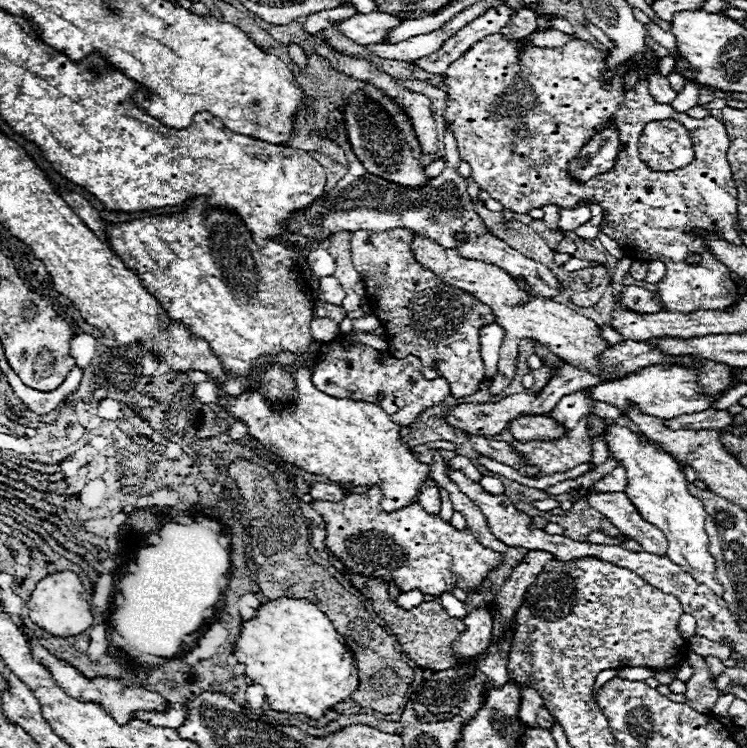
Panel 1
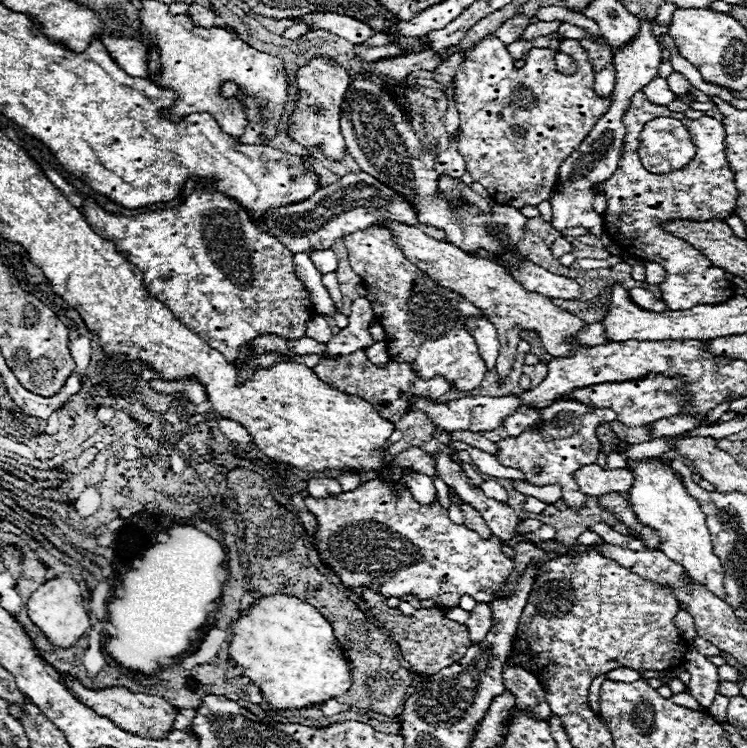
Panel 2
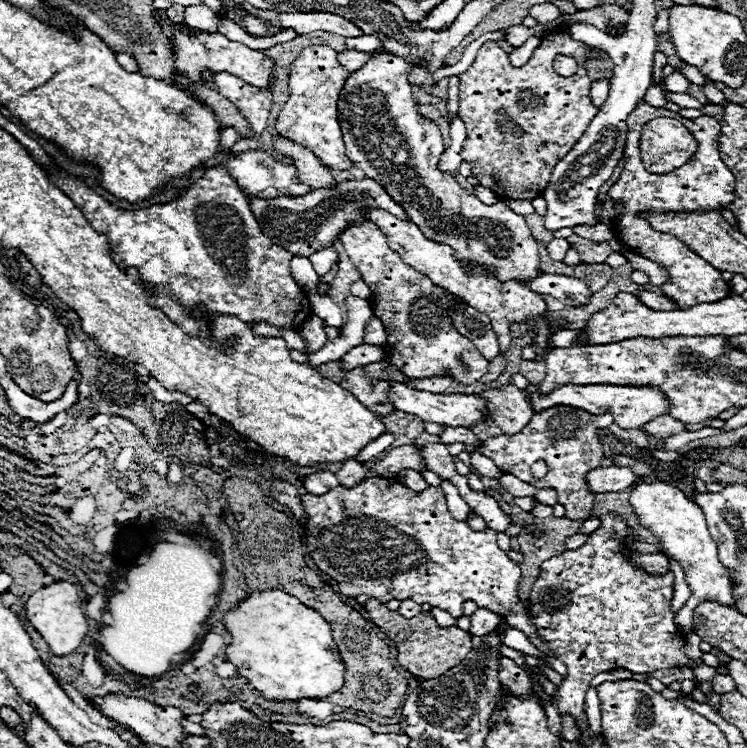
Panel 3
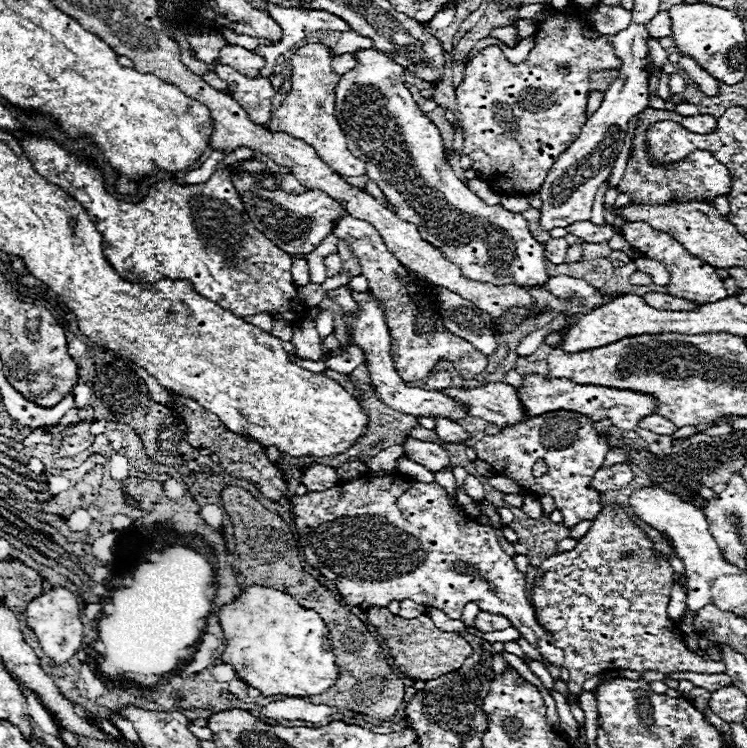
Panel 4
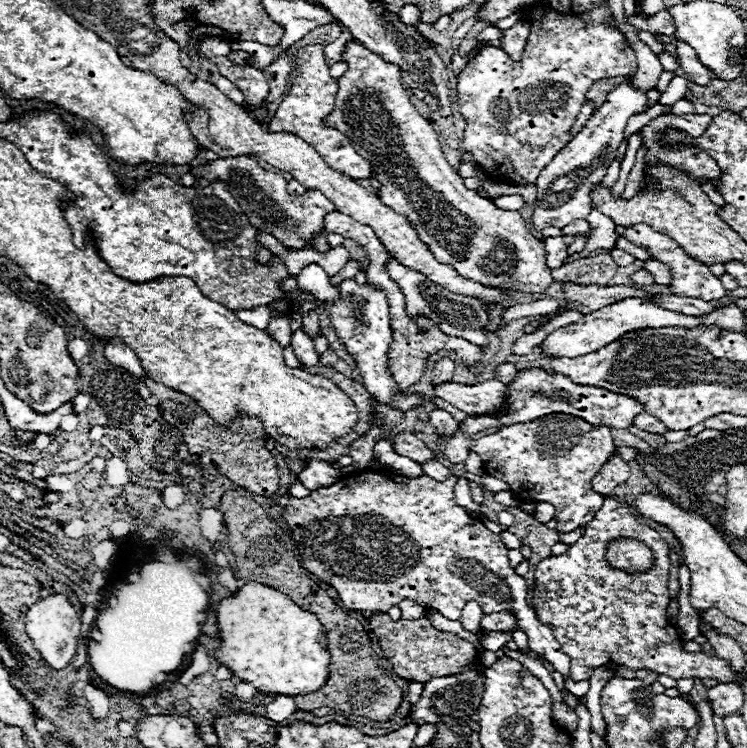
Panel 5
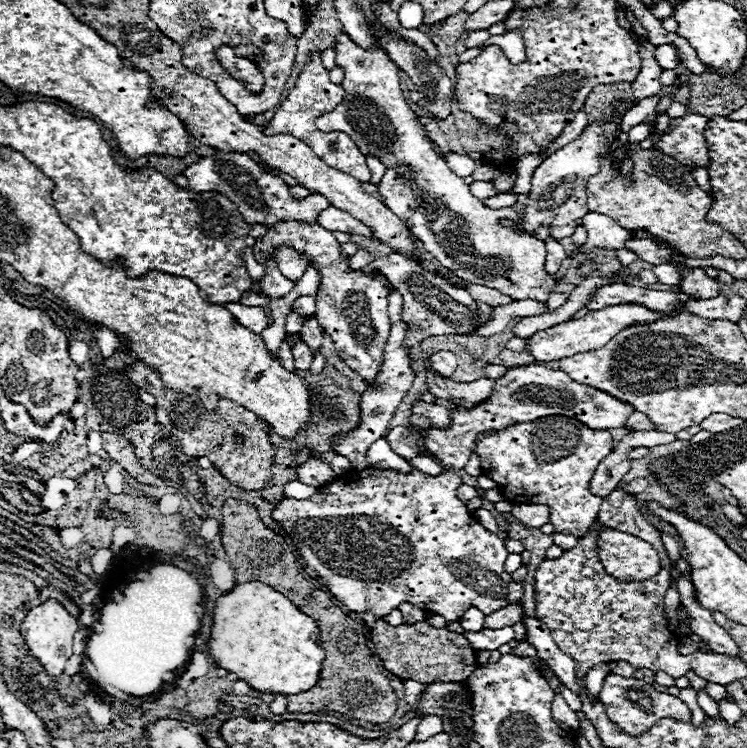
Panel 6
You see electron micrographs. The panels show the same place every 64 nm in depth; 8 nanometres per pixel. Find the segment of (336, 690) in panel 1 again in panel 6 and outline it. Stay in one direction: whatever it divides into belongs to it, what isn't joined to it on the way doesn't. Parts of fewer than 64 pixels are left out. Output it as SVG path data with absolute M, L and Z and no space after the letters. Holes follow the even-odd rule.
M244 582L236 584L230 592L222 594L214 602L214 624L210 630L208 650L214 662L234 674L238 680L244 680L250 688L270 694L300 694L310 690L320 676L324 650L318 644L320 630L314 620L302 614L286 596L262 582Z

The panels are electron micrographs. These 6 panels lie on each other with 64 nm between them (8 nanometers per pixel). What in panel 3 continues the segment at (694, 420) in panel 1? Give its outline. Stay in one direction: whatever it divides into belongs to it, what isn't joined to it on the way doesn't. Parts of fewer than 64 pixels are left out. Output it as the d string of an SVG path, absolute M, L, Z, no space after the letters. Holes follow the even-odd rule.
M664 414L664 416L658 416L656 420L650 420L648 424L642 426L642 430L646 430L648 434L656 436L656 438L668 438L668 436L674 436L678 432L684 430L686 424L678 422L678 420L672 420L672 416Z

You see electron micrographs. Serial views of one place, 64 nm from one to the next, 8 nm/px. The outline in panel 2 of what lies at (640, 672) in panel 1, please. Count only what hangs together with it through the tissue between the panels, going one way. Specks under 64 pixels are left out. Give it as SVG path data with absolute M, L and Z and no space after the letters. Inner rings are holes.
M617 668L606 673L606 676L610 680L621 682L633 682L641 678L642 673L632 670L630 668Z

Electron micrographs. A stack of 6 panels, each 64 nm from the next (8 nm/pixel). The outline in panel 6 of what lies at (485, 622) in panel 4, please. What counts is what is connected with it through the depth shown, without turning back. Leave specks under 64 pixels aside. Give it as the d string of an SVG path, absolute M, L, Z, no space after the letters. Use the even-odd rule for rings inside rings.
M508 604L508 608L500 608L492 614L486 616L484 620L484 628L504 628L504 626L512 626L516 622L520 622L524 616L524 608L522 604Z

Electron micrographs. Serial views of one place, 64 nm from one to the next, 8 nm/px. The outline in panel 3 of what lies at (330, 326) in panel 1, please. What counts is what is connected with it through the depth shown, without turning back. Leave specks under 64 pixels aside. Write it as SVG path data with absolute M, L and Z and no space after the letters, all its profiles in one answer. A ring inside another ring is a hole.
M314 314L308 316L304 326L300 326L298 334L304 338L304 342L308 346L306 354L314 354L326 344L326 330L322 328L322 320L318 316L314 316Z

